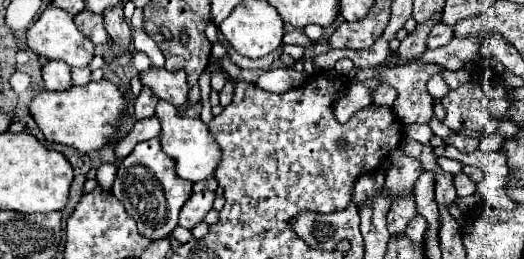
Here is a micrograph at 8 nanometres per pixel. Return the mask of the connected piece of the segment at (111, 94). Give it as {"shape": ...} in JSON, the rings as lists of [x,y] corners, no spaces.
{"shape":[[[108,80],[88,82],[86,86],[70,86],[62,92],[40,92],[30,102],[30,116],[36,120],[48,142],[66,144],[78,152],[92,152],[102,148],[108,138],[112,138],[114,128],[124,112],[126,98],[124,94]]]}

